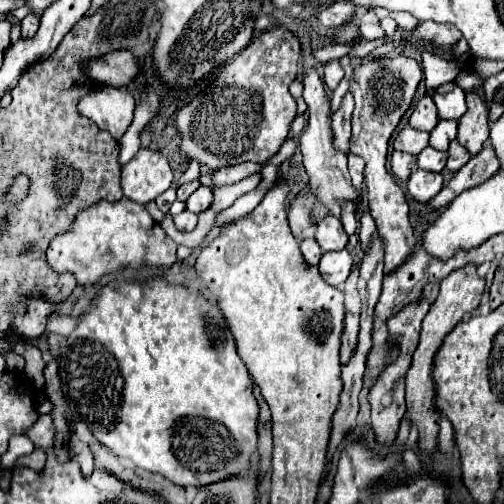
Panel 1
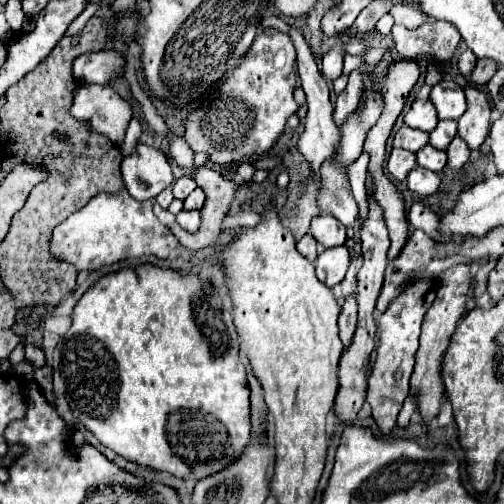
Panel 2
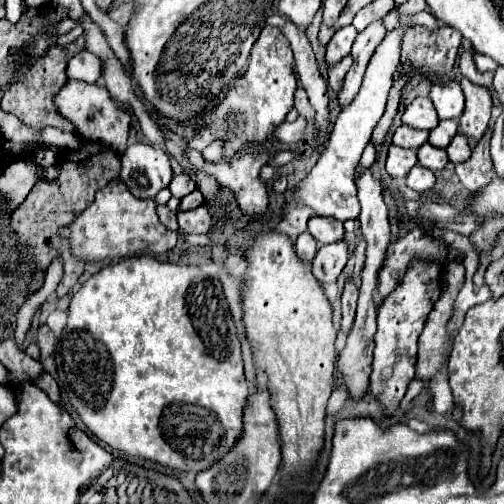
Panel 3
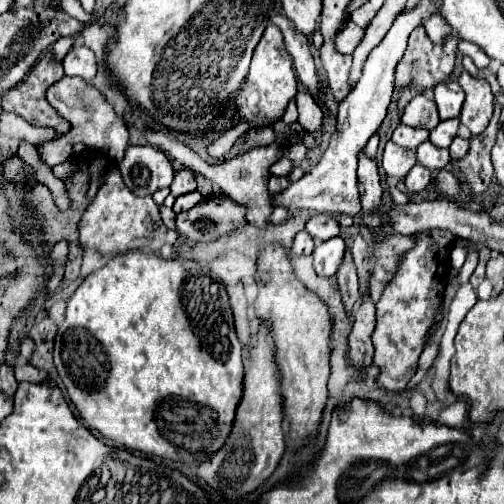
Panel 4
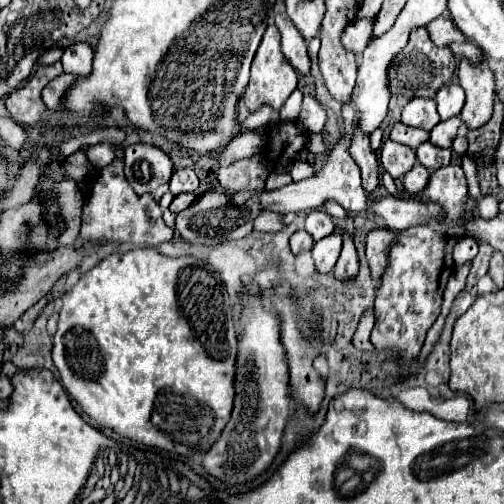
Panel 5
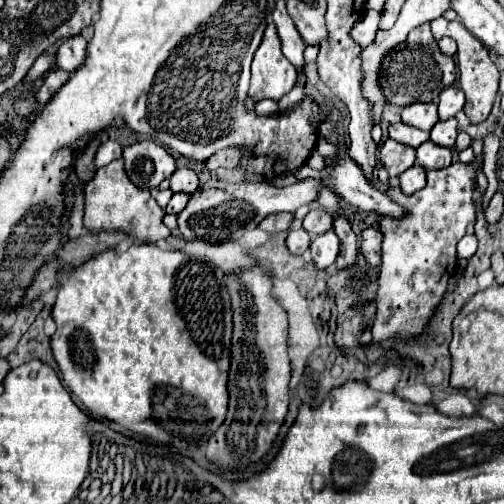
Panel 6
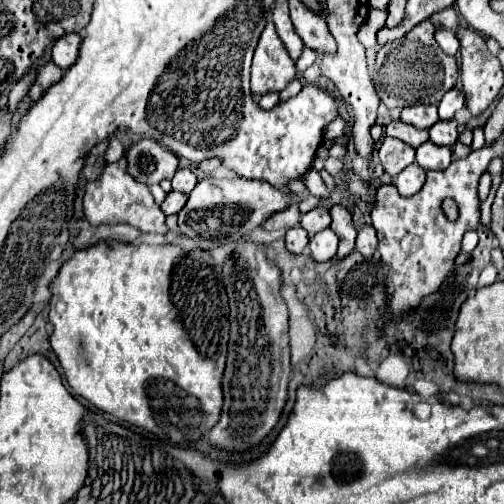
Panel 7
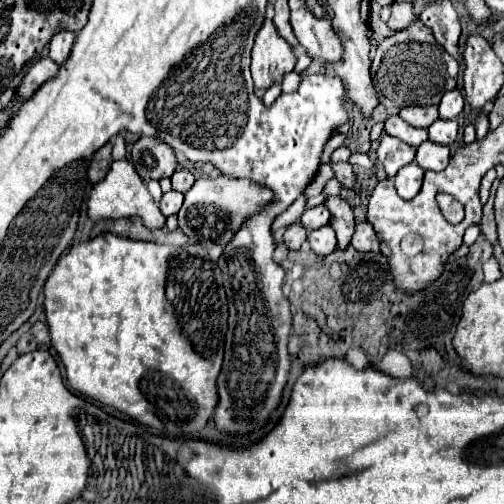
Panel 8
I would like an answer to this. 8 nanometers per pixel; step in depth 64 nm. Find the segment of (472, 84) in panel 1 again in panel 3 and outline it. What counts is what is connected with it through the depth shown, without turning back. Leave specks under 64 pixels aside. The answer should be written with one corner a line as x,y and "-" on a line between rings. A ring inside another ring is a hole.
474,54
474,62
476,62
476,68
478,68
478,72
496,72
496,64
494,64
494,60
492,58
488,58
488,56
476,56

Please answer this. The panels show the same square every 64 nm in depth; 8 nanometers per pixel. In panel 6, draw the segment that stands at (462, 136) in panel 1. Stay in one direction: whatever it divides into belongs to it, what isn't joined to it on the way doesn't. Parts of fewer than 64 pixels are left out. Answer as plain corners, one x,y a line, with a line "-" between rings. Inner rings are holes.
444,16
436,18
430,22
430,28
432,28
432,34
434,38
454,38
456,44
458,44
458,72
460,72
460,88
464,90
466,94
466,106
464,106
464,112
466,116
470,118
472,124
480,124
488,118
490,110
492,110
492,104
494,104
494,98
496,98
496,92
498,92
498,80
500,80
500,72
496,68
496,64
492,62
488,50
460,24
460,20
446,20

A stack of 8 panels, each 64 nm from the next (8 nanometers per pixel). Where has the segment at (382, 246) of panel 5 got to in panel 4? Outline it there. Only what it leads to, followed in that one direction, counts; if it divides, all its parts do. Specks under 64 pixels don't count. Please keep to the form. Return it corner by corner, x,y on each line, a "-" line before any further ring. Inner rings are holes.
394,234
394,236
374,242
372,256
376,256
376,260
372,260
372,278
370,278
370,296
374,300
378,300
382,296
386,284
396,274
400,256
406,250
414,248
414,244
416,244
416,234
414,236

